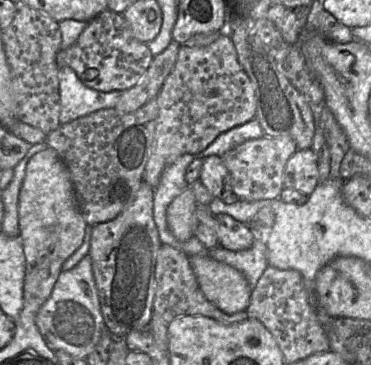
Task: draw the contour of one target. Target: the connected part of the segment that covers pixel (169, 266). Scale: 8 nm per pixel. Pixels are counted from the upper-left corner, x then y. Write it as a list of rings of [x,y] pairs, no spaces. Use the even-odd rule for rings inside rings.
[[[167,244],[160,245],[156,258],[155,280],[153,312],[157,313],[167,324],[185,315],[210,317],[222,324],[239,323],[249,318],[246,311],[226,314],[209,302],[200,289],[190,258],[179,248]]]

